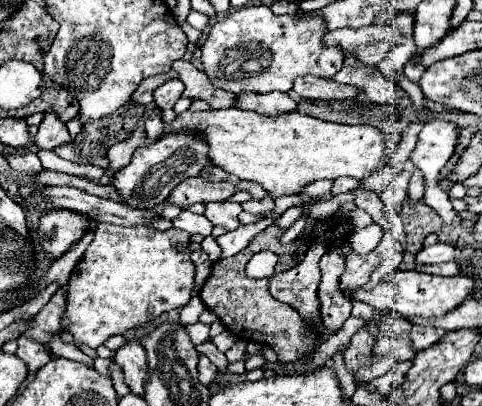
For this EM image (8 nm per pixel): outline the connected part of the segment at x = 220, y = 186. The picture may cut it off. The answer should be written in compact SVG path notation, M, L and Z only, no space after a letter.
M196 176L192 180L184 180L184 184L178 184L168 196L168 202L180 208L188 208L196 202L208 204L228 200L234 192L236 188L230 182L208 182L202 176Z

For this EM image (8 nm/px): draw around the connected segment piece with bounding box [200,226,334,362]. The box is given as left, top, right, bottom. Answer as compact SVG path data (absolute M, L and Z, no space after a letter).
M268 226L260 234L256 234L252 238L252 242L242 252L238 252L232 258L224 258L224 260L214 262L212 274L200 290L200 298L204 300L204 304L214 314L220 316L224 326L234 336L244 338L244 340L254 340L254 342L260 342L260 344L268 344L278 352L280 362L294 362L298 358L304 358L308 352L312 352L312 348L316 346L314 340L328 340L328 336L332 336L334 332L330 332L328 328L319 328L318 330L308 328L308 322L304 322L292 306L282 304L282 302L278 302L276 298L270 296L270 292L268 292L270 280L268 278L254 280L254 278L248 278L244 274L244 268L246 268L250 256L254 256L260 250L272 250L274 254L284 256L284 258L278 258L276 270L288 270L296 264L294 258L292 258L294 250L296 250L294 242L286 244L286 246L280 244L278 240L280 240L282 234L284 234L284 230L280 230L276 226Z

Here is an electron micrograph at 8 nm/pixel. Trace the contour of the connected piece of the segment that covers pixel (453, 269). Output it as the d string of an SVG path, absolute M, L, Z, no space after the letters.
M446 262L446 264L428 264L428 266L420 266L422 272L428 272L428 274L436 274L436 276L456 276L460 270L454 262Z

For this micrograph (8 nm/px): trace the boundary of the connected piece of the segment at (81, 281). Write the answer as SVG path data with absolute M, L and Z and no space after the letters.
M98 224L94 240L86 248L82 260L74 268L70 276L70 294L66 304L66 330L74 334L74 340L93 349L106 342L108 336L122 334L128 328L140 326L148 320L154 320L166 310L186 306L190 300L190 292L194 286L196 266L188 254L176 252L176 244L188 244L190 236L180 230L154 230L144 224L138 226L114 226L114 224Z

